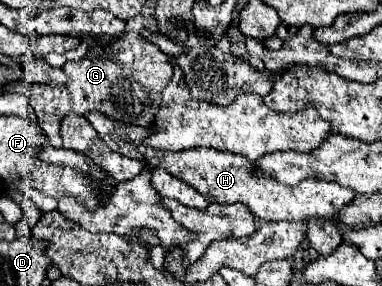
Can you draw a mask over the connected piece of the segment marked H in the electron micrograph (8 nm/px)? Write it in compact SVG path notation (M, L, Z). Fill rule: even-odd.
M198 147L198 149L182 151L182 153L164 153L162 167L174 177L184 179L208 201L212 203L214 201L216 203L240 201L252 211L252 215L264 221L304 221L310 217L332 221L356 197L356 193L348 191L348 187L340 187L330 181L304 179L300 185L288 187L268 177L256 177L252 173L252 163L248 159L240 155L230 155L230 153L216 151L216 149L208 149L208 147Z

